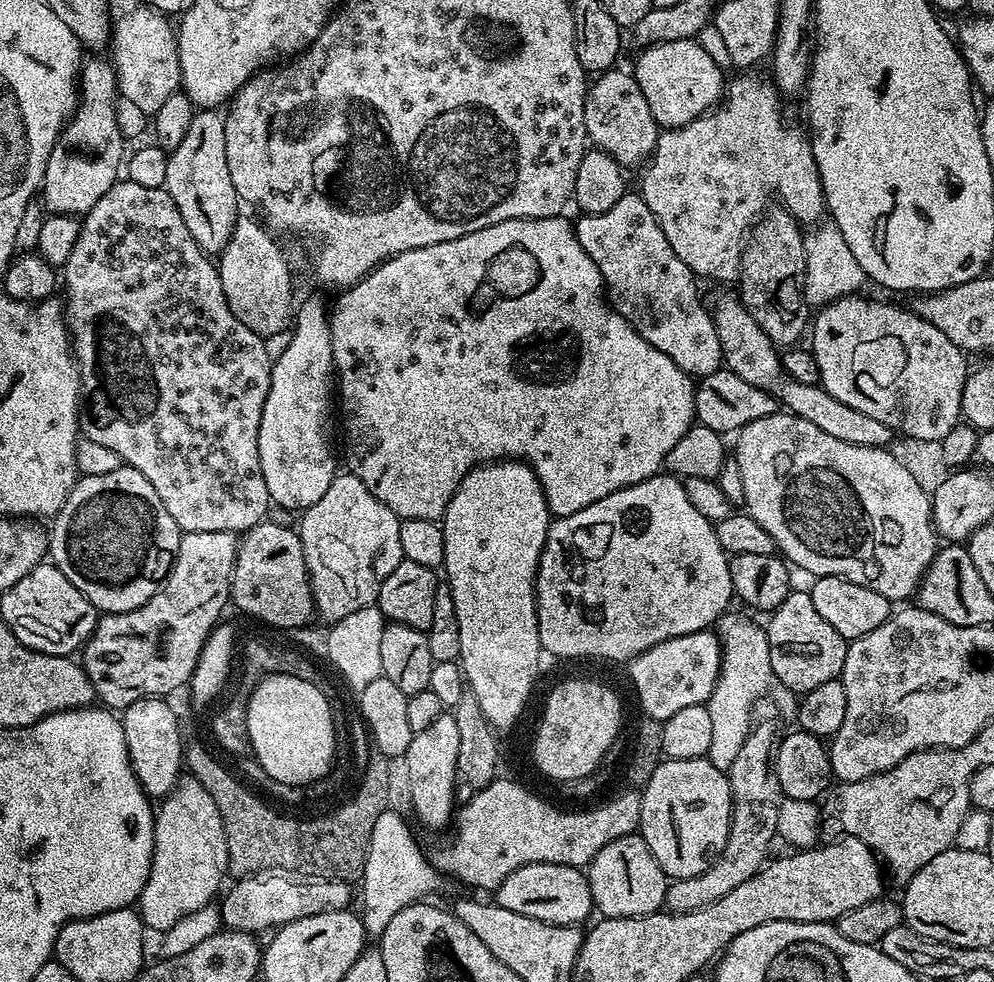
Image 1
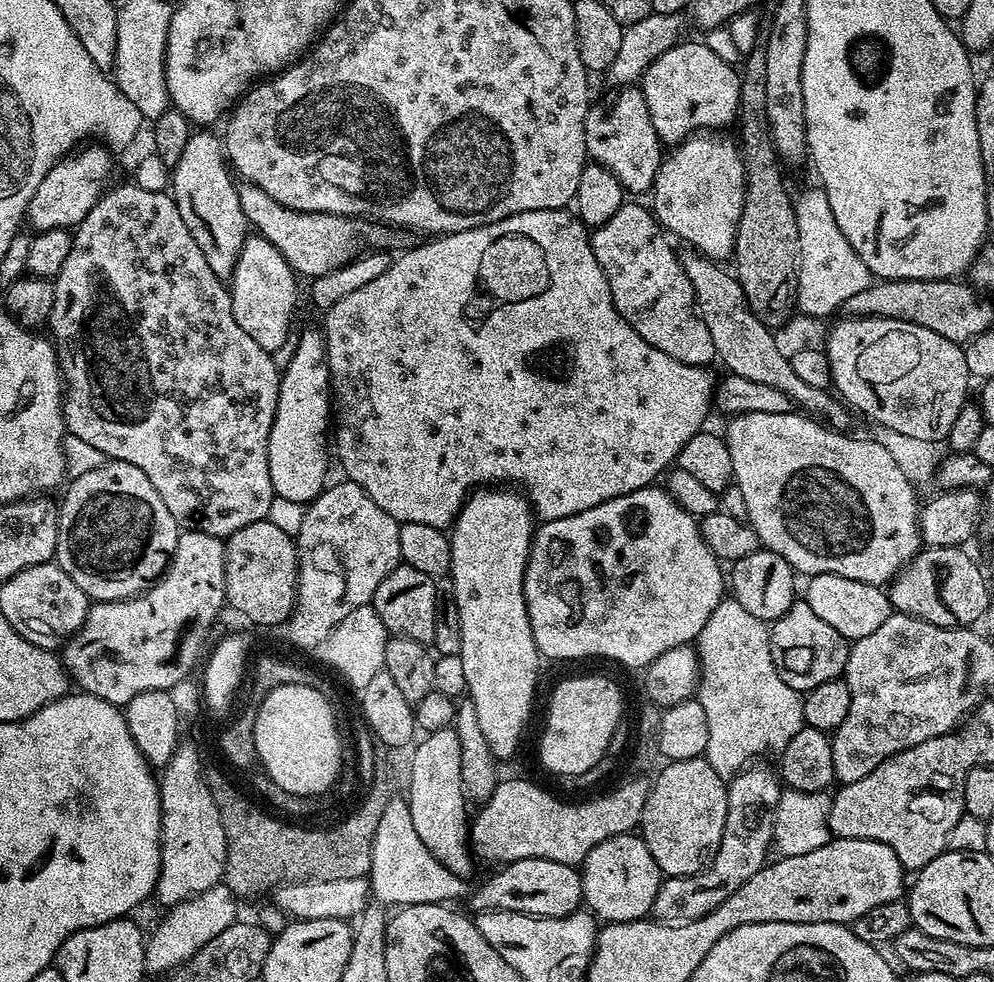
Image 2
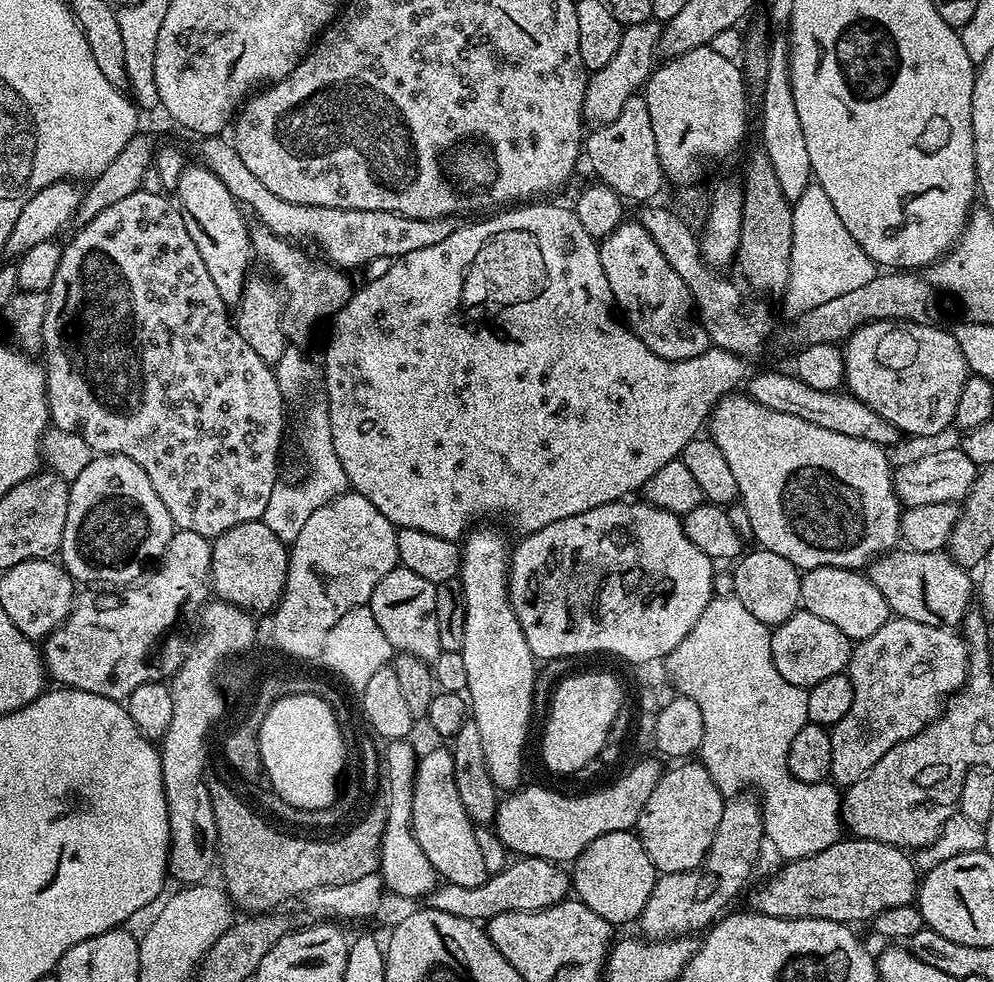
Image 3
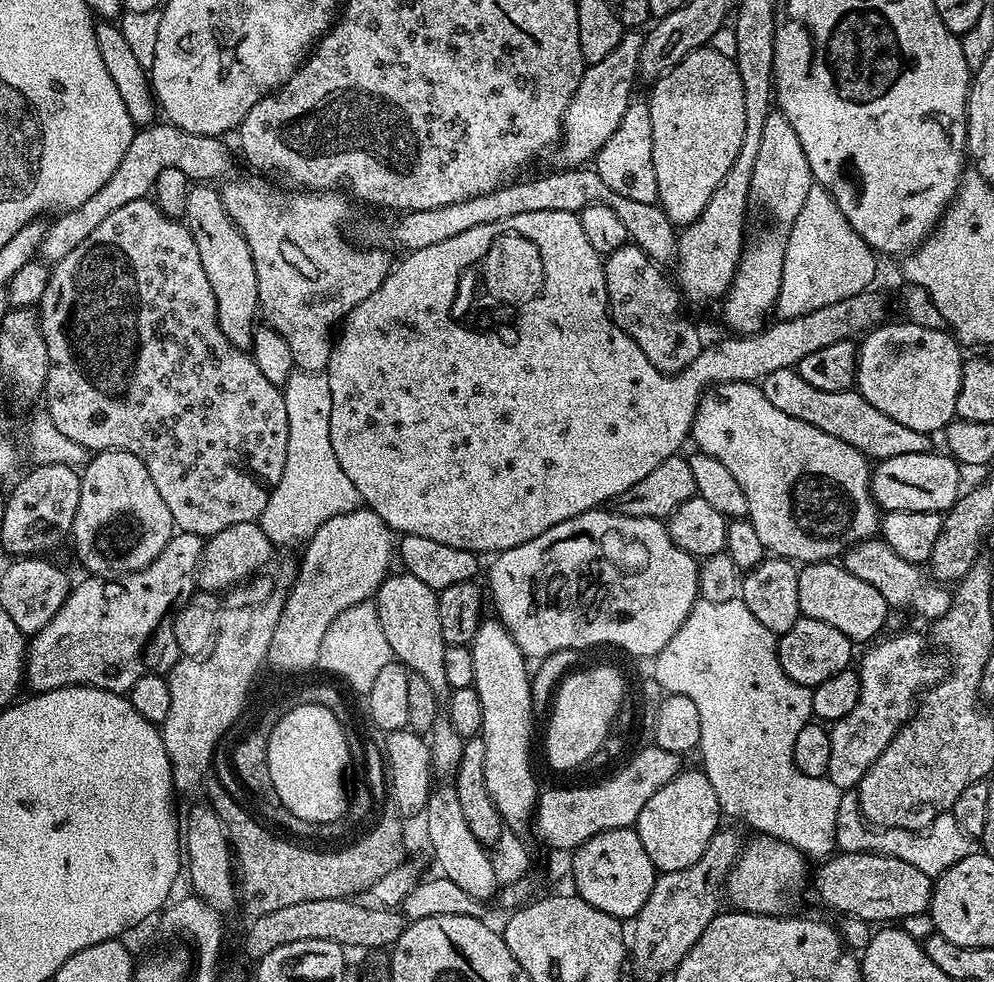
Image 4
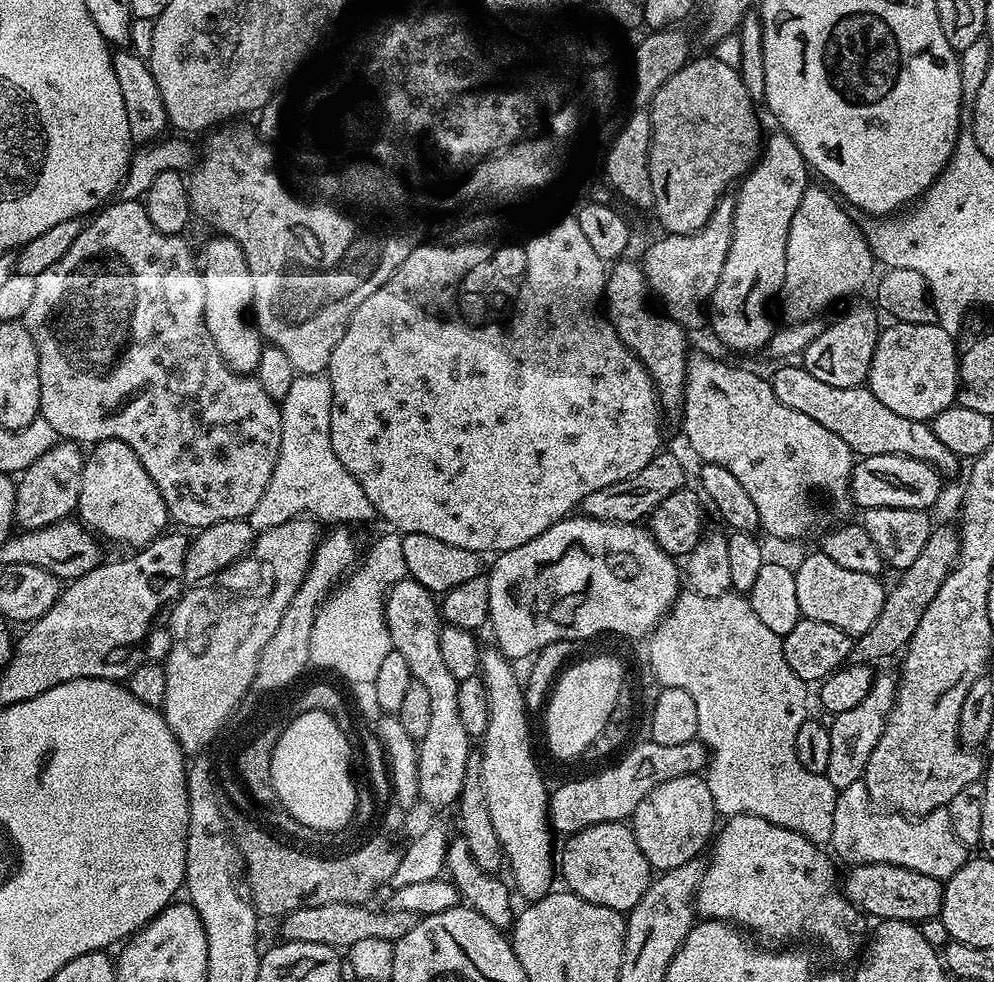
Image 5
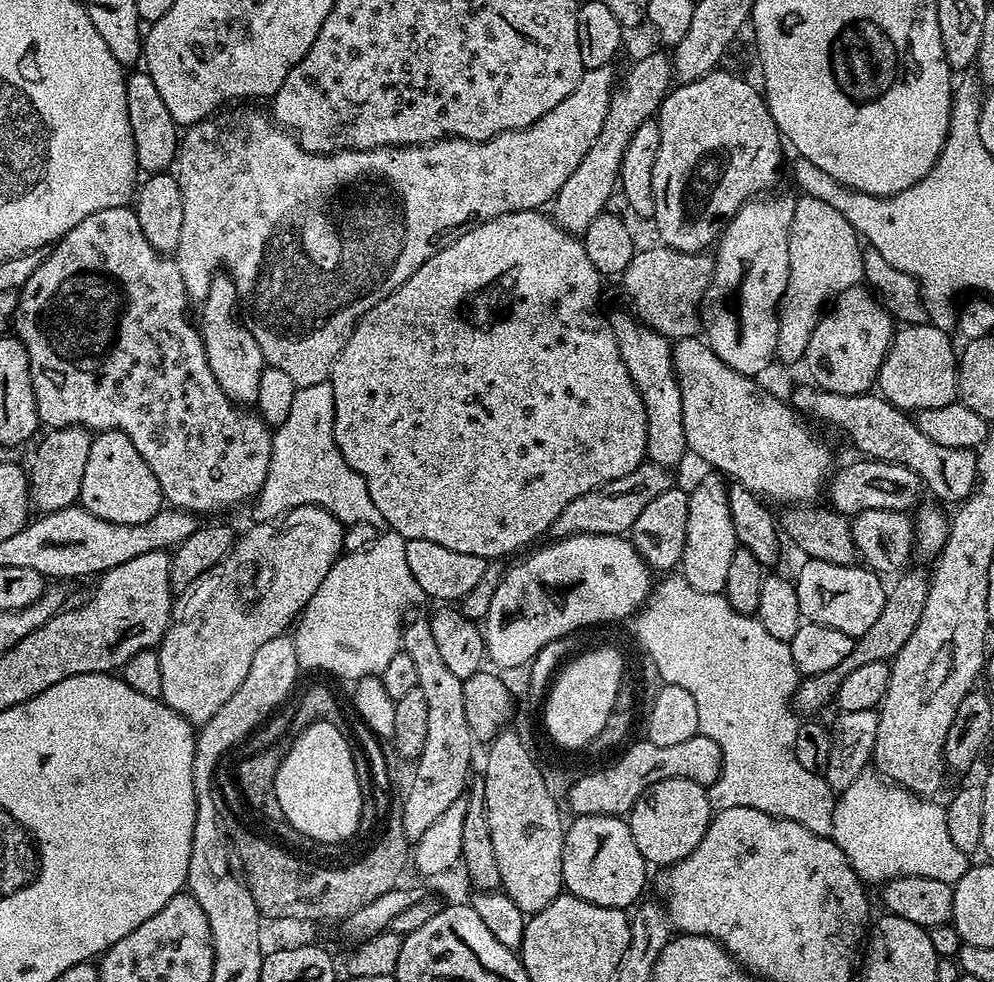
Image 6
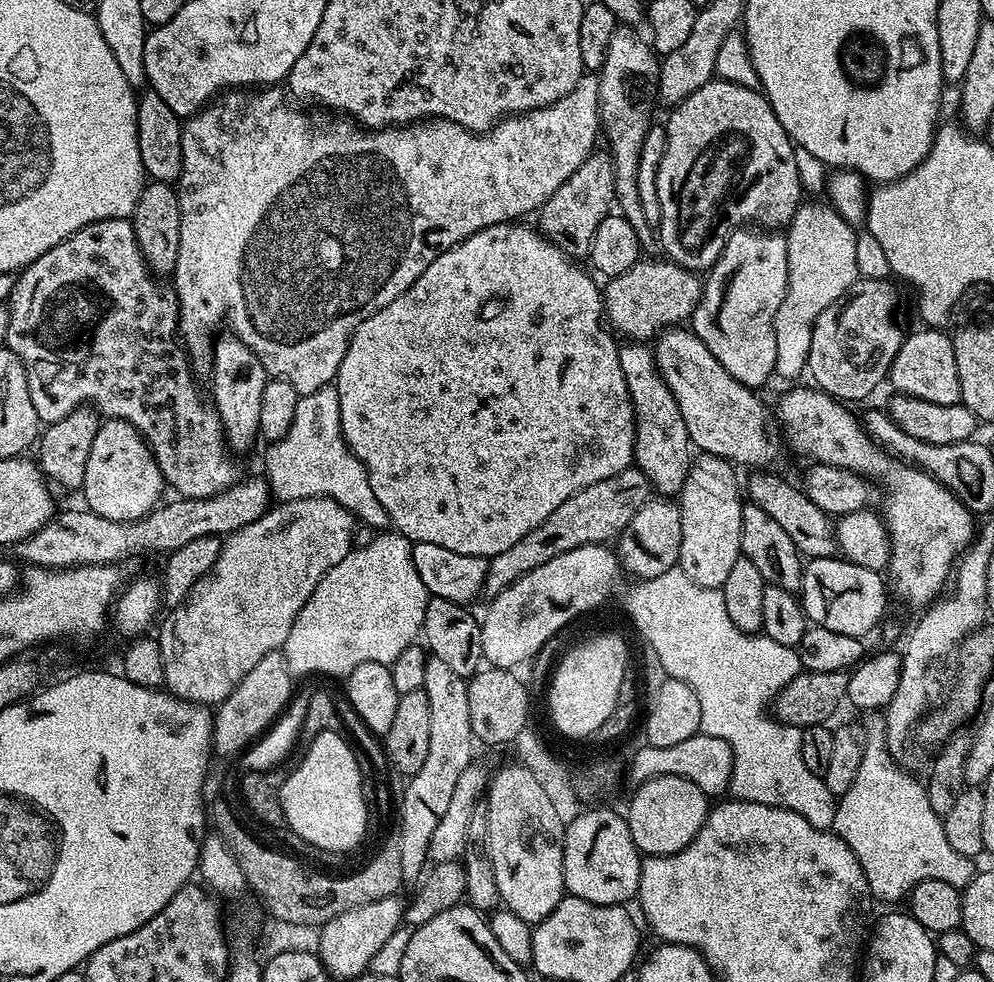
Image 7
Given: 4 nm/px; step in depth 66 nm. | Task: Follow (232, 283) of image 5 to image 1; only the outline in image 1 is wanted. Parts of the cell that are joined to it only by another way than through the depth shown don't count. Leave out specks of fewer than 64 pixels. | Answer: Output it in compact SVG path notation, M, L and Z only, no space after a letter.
M197 111L186 138L168 153L164 189L174 198L186 230L190 230L200 249L209 254L223 252L236 225L238 197L234 182L230 182L230 166L226 166L226 130L219 111Z

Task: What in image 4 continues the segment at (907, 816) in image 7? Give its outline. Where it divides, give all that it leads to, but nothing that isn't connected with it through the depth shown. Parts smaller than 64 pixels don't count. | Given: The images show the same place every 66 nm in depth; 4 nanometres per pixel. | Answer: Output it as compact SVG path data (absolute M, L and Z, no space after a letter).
M852 790L841 791L838 802L838 822L836 823L836 845L841 852L881 852L894 858L902 858L902 862L910 862L910 866L918 866L922 874L930 877L941 876L954 862L962 862L974 851L973 837L967 836L952 817L951 811L942 813L932 825L919 832L908 832L904 828L881 828L866 826L860 815L860 801Z

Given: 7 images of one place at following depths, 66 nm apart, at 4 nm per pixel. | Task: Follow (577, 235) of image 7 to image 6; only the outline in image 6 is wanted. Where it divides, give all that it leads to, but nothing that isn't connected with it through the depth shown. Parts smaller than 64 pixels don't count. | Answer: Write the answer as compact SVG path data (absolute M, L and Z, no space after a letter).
M652 52L641 60L636 60L628 68L628 73L619 77L613 87L610 106L606 110L606 122L602 122L602 130L598 130L598 138L594 138L594 146L586 150L586 158L578 162L578 170L566 178L562 190L553 198L550 215L562 230L573 234L582 234L609 207L608 199L612 191L617 191L620 183L620 167L626 154L626 146L630 146L630 138L634 138L634 130L642 126L642 122L653 119L659 113L660 104L666 93L673 87L674 77L672 61L667 55Z

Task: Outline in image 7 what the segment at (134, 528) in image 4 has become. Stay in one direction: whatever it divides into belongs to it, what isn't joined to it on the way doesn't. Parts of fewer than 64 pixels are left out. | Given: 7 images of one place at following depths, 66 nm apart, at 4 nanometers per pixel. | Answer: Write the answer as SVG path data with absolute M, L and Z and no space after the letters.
M105 419L98 434L94 434L94 442L90 445L90 458L86 458L86 478L82 495L88 503L85 504L87 511L111 520L140 520L161 503L160 495L163 492L166 492L164 475L158 470L158 462L138 429L125 420Z

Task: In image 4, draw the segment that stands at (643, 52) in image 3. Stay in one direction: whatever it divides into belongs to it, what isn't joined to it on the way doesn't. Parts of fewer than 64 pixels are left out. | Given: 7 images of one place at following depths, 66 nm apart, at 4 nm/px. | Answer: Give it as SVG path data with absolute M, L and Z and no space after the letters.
M636 30L625 31L623 38L614 46L613 52L602 62L594 62L585 67L582 82L570 98L568 112L564 115L562 135L558 141L560 164L566 168L578 168L595 161L598 150L606 144L606 138L618 130L622 114L633 103L632 87L638 84L640 74L640 55L644 45L643 35Z

